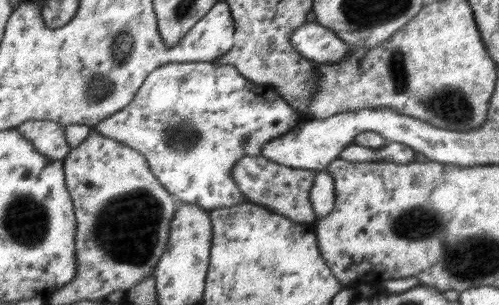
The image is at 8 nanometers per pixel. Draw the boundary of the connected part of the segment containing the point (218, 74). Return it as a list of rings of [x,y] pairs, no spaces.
[[[211,61],[172,62],[156,68],[145,77],[133,100],[122,109],[101,120],[94,130],[140,152],[148,160],[157,180],[178,202],[195,203],[209,210],[249,202],[229,173],[233,165],[244,156],[259,156],[270,140],[296,130],[304,118],[271,87],[247,80],[232,64],[213,64]]]

